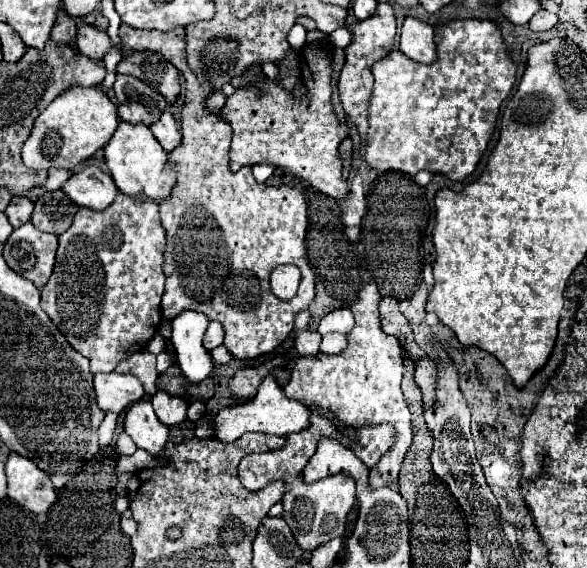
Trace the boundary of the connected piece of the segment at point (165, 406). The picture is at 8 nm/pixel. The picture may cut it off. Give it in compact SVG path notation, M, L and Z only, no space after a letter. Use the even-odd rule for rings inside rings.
M160 391L152 397L152 405L156 411L156 417L164 425L178 425L186 419L187 403L185 399L168 395L166 391Z

